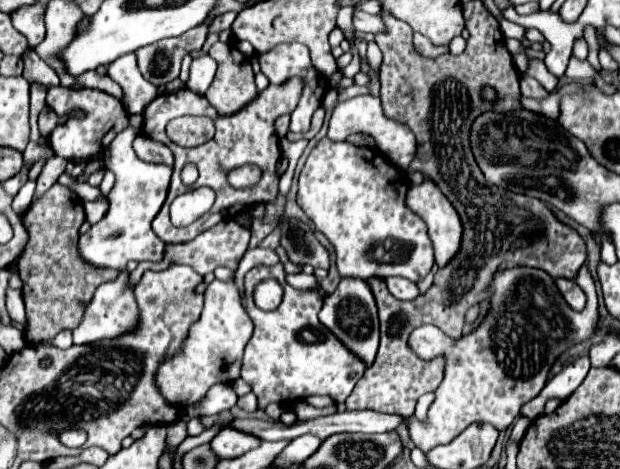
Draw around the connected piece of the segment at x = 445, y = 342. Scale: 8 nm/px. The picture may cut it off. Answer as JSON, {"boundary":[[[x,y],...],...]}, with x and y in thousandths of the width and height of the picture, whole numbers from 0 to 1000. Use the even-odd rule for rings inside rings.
{"boundary":[[[826,569],[800,578],[787,608],[790,659],[765,706],[729,723],[700,693],[682,693],[661,714],[661,740],[681,765],[697,765],[706,753],[719,757],[716,812],[700,834],[703,846],[690,872],[690,893],[684,902],[668,889],[655,893],[661,932],[681,966],[690,966],[703,949],[726,945],[765,898],[790,902],[803,919],[819,915],[832,898],[839,864],[874,834],[897,765],[916,740],[961,710],[968,672],[958,595],[945,574],[939,574],[929,595],[948,633],[942,663],[926,663],[910,633],[903,633],[894,595],[874,574]]]}

